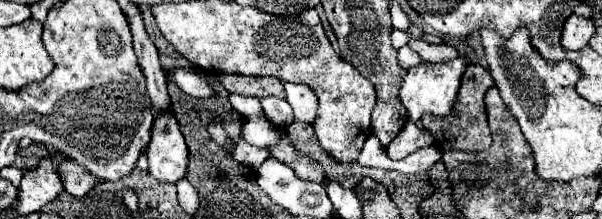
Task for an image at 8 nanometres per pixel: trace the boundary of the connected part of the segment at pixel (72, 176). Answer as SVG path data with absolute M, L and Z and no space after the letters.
M67 160L60 164L59 172L61 172L61 180L63 180L65 190L76 198L81 198L87 190L91 190L99 182L97 176L89 174L81 164L77 164L73 160Z

